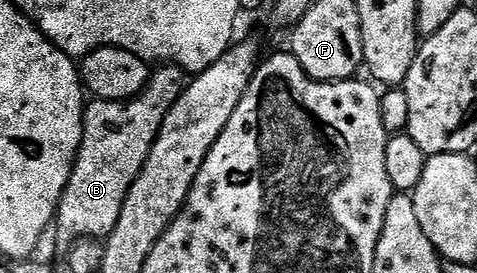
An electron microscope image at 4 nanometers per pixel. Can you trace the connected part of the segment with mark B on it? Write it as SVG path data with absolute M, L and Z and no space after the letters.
M163 63L152 72L146 87L136 97L131 97L127 101L95 99L84 108L81 147L73 171L69 175L69 183L59 201L59 212L53 222L53 234L55 233L63 251L69 250L75 242L83 238L105 239L115 230L117 219L121 219L121 207L125 207L125 199L129 195L137 175L141 175L141 171L145 167L145 159L149 159L149 151L153 151L153 143L163 130L165 115L169 115L173 103L177 103L184 88L184 70L180 69L178 65Z

